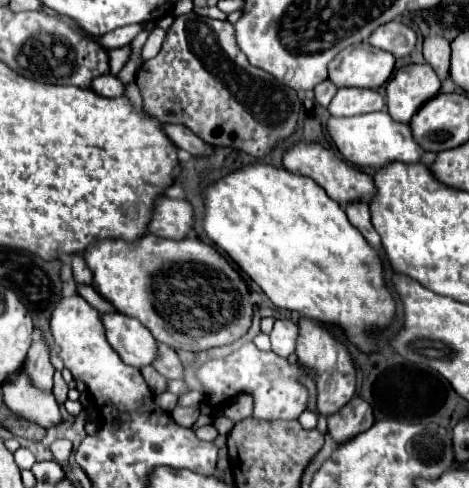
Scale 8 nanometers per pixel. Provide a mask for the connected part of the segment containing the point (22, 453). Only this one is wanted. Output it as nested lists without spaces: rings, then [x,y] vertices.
[[[22,447],[14,453],[14,461],[16,461],[16,465],[18,465],[20,469],[32,469],[32,465],[36,463],[34,455],[32,455],[28,449],[22,449]]]

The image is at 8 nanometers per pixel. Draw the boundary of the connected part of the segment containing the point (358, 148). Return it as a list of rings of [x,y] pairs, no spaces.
[[[366,113],[356,117],[330,117],[328,119],[328,135],[334,141],[340,155],[358,167],[374,167],[382,169],[388,163],[418,163],[422,149],[414,143],[410,127],[404,123],[396,123],[388,113]]]

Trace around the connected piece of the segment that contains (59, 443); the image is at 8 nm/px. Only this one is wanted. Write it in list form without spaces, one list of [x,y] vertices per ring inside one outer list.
[[[56,439],[50,449],[52,449],[52,453],[54,453],[54,459],[66,469],[66,467],[68,467],[68,457],[70,457],[70,453],[72,453],[72,443],[66,441],[66,439]]]

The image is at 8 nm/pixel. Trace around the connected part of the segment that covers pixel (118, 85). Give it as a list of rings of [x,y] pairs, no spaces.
[[[102,75],[102,77],[92,81],[92,91],[102,95],[102,97],[122,97],[124,95],[124,85],[114,75]]]

